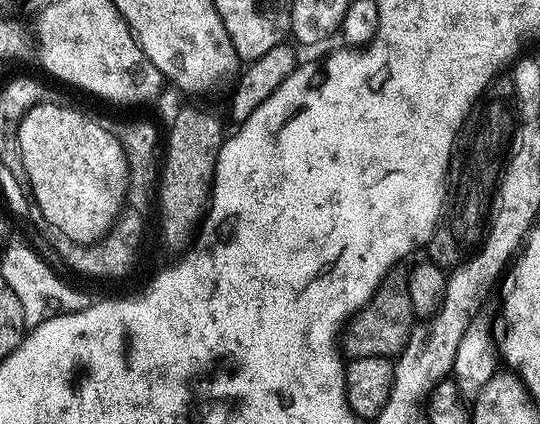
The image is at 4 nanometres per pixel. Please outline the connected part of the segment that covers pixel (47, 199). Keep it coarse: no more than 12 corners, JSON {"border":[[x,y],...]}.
{"border":[[47,101],[19,136],[45,224],[99,244],[128,198],[111,130]]}

